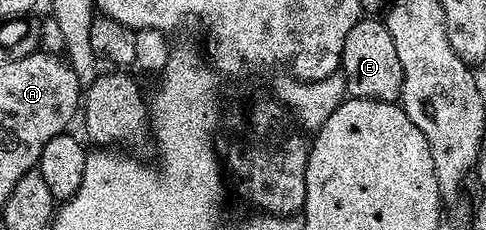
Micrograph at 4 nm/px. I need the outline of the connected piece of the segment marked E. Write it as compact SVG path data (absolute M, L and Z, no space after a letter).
M363 18L351 26L347 42L343 42L340 75L345 77L345 91L358 100L378 100L388 104L400 101L403 90L403 65L395 51L391 30L387 30L384 19Z

